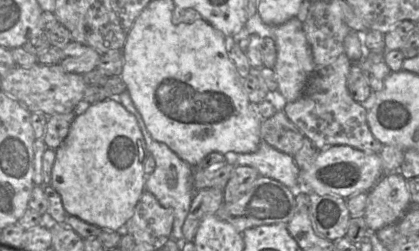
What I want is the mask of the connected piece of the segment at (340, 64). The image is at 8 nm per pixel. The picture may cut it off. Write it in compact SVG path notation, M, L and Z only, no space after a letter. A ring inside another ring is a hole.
M343 53L333 63L315 67L301 96L287 102L284 113L319 151L333 145L349 145L365 153L379 154L383 144L370 130L367 110L351 97L347 88L351 65L352 61Z

